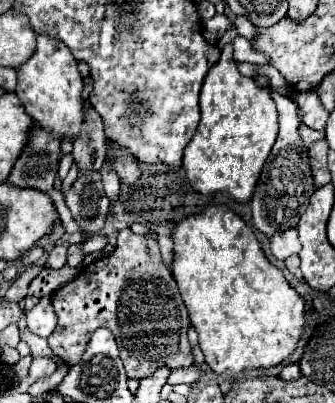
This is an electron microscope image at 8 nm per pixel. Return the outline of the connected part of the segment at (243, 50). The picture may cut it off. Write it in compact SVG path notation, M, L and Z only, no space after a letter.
M236 36L232 40L232 46L234 46L234 58L236 62L252 62L252 64L268 64L266 56L252 50L250 46L250 40L244 38L244 36Z

